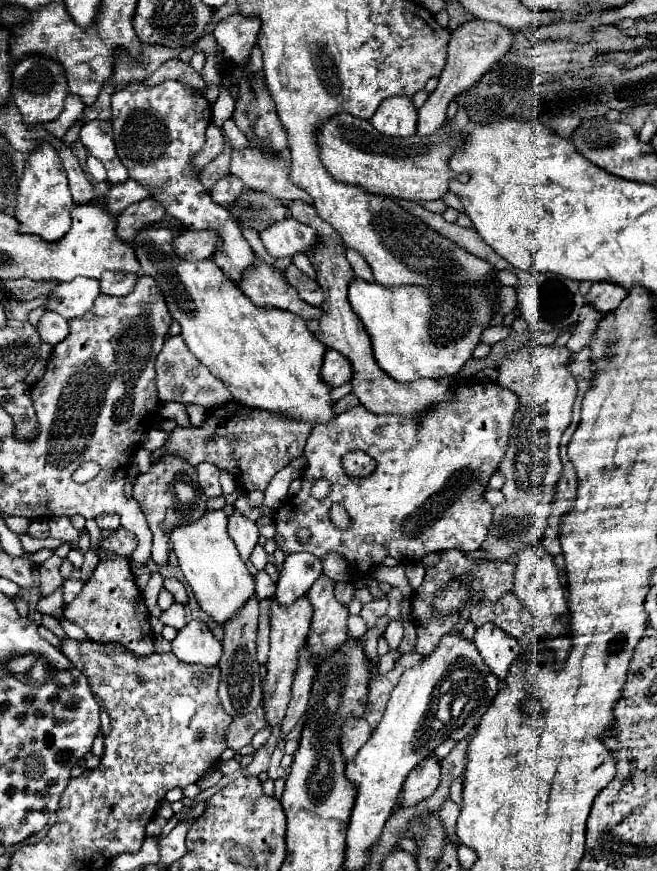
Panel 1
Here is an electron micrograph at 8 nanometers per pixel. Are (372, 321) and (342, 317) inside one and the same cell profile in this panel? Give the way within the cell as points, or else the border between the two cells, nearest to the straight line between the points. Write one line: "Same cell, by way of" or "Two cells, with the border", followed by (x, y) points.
Two cells, with the border (348, 290), (348, 300), (351, 304), (352, 312), (355, 312), (360, 324), (363, 324), (364, 330), (367, 330), (372, 349)

